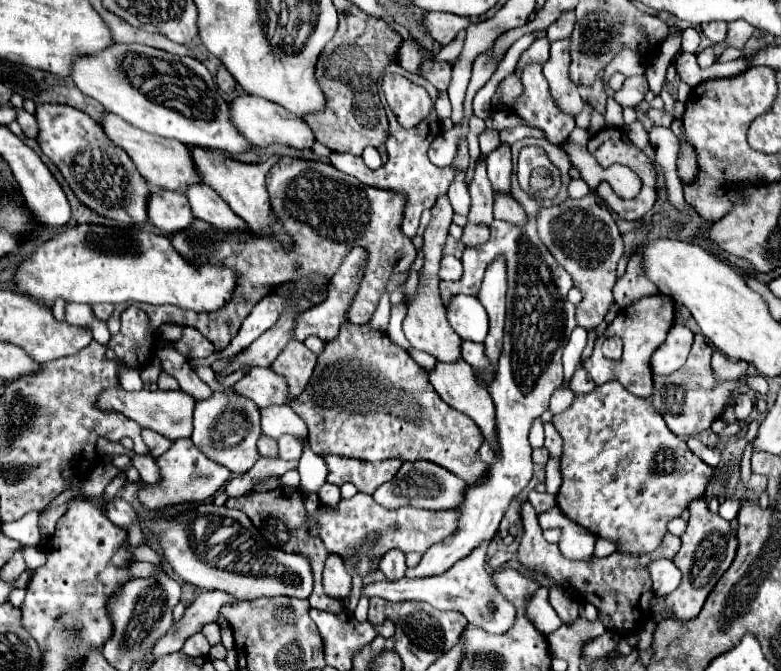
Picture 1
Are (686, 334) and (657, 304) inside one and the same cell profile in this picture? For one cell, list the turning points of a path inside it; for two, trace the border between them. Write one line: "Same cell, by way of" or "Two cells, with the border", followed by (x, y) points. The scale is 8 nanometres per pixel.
Two cells, with the border (654, 375), (652, 373), (650, 365), (651, 356), (655, 353), (655, 350), (665, 341), (665, 338), (667, 337), (669, 330), (674, 326), (674, 323)

